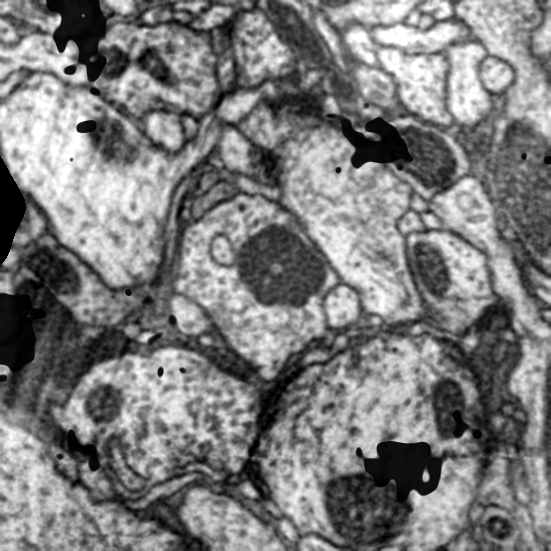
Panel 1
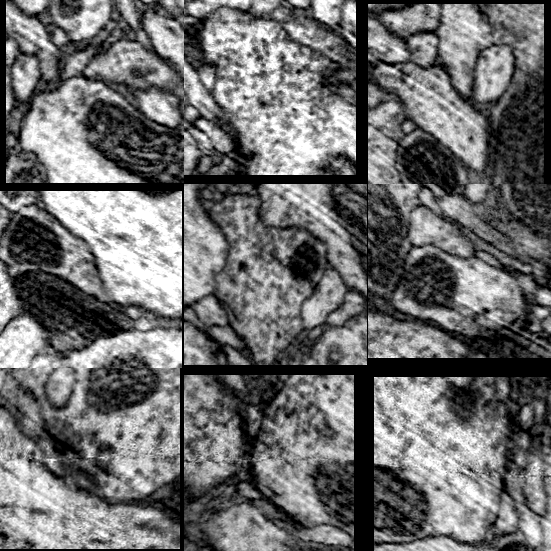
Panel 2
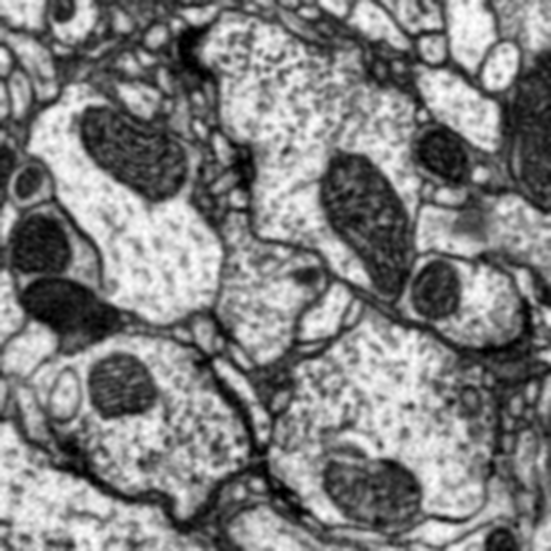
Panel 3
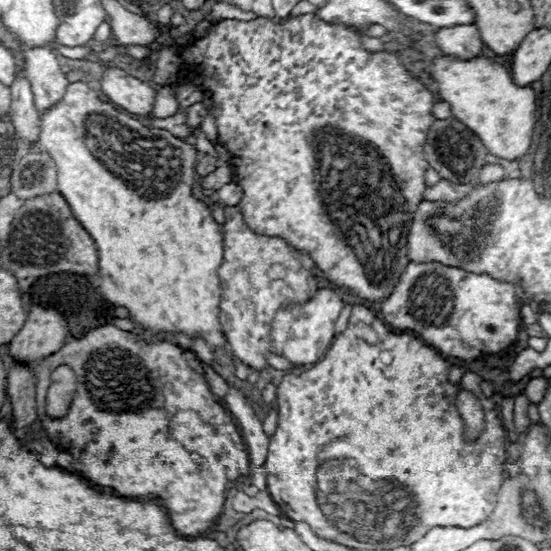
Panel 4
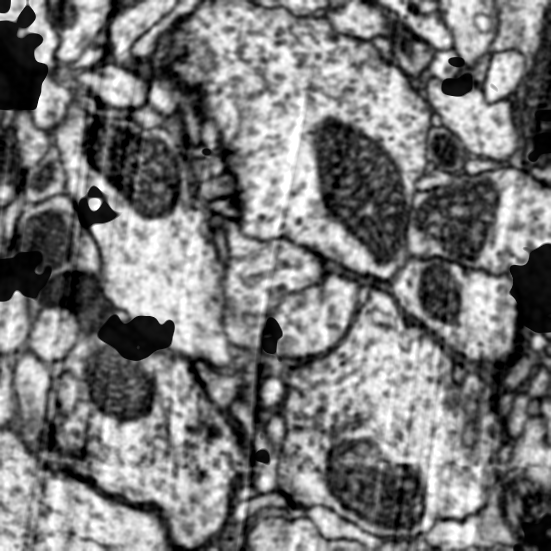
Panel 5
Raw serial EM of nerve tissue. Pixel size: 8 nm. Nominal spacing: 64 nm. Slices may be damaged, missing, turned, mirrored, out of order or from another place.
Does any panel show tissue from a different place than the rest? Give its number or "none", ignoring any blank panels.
none

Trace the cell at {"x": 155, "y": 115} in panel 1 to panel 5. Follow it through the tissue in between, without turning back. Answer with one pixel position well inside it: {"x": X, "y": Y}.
{"x": 114, "y": 87}

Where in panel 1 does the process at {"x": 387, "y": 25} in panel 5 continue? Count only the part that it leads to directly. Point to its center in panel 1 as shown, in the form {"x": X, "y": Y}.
{"x": 410, "y": 40}

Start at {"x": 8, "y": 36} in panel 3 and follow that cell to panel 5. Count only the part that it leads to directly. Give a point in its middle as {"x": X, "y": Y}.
{"x": 49, "y": 102}

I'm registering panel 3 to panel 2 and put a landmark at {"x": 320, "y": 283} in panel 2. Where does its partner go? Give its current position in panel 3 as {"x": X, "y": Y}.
{"x": 326, "y": 295}

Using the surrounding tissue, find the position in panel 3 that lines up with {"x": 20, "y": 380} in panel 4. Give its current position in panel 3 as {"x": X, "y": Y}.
{"x": 24, "y": 384}

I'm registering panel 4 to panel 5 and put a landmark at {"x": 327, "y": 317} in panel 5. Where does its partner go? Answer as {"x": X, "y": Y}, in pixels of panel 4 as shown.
{"x": 311, "y": 330}

